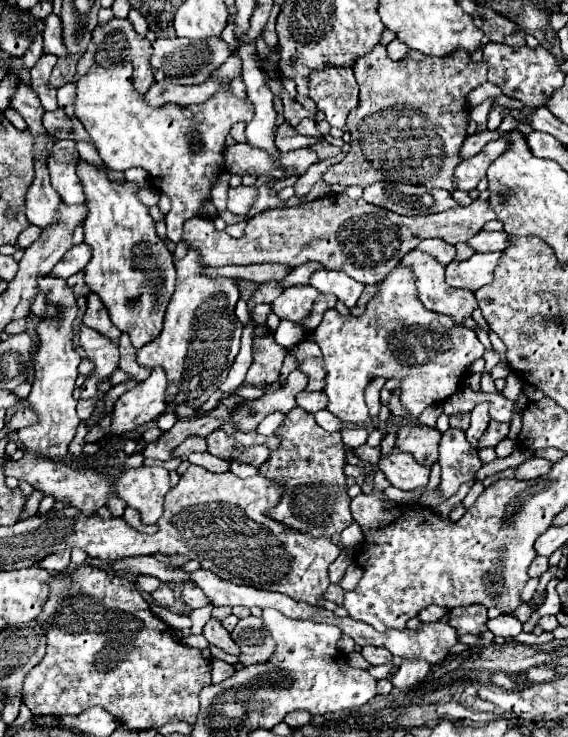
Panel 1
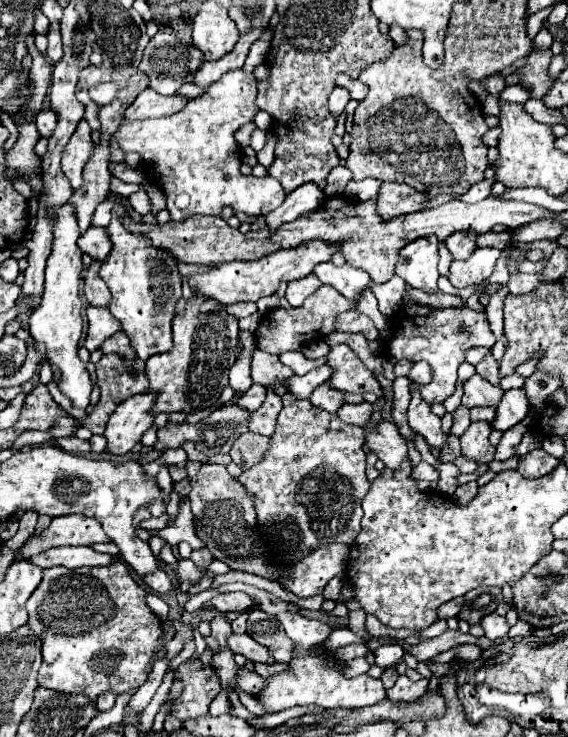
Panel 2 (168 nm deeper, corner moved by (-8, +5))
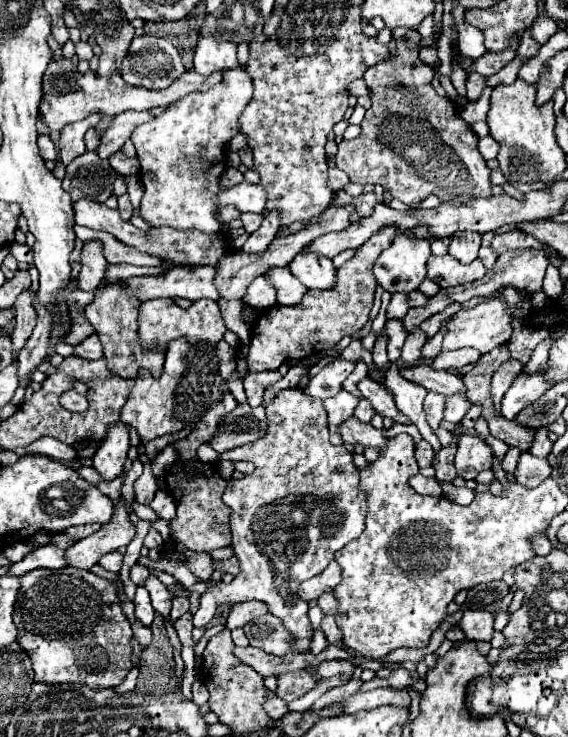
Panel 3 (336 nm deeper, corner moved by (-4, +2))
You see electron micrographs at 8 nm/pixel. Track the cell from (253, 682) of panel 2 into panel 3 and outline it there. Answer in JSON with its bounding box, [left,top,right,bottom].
[264,696,288,718]

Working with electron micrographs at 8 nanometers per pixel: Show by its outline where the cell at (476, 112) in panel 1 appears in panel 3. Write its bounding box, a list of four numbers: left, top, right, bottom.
[466,74,484,102]

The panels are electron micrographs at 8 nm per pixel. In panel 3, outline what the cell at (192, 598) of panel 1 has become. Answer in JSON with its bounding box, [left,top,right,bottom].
[226,600,268,630]

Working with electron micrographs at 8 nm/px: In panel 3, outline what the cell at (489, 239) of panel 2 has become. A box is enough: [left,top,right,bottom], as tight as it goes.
[492,230,542,254]

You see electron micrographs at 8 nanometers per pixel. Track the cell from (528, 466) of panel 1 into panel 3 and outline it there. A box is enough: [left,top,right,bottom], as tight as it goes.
[514,454,552,488]

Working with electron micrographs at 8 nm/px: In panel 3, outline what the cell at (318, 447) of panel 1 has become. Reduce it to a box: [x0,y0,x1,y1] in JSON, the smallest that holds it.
[194,388,368,652]

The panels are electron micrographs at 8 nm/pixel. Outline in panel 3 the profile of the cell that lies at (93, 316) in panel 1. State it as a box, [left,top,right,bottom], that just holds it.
[78,242,108,292]

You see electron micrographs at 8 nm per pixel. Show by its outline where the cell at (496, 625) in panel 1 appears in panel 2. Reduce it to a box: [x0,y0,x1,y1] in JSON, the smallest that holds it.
[480,613,508,639]

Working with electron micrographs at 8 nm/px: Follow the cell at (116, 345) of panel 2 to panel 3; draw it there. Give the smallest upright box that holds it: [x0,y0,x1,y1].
[74,334,102,360]

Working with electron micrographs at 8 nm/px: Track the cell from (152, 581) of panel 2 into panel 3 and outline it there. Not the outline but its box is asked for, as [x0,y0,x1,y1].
[130,564,150,586]

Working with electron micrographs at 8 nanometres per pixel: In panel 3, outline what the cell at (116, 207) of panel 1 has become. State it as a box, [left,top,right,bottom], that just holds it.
[86,284,164,378]

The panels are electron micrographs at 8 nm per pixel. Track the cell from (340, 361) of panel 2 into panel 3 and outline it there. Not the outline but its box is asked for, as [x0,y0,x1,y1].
[358,376,410,424]

